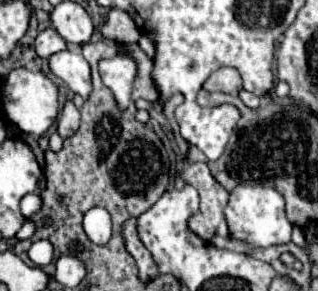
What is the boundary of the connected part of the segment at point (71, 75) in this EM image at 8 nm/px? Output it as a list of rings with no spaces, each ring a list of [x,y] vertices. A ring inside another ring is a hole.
[[[63,50],[59,54],[53,54],[49,58],[49,68],[55,76],[59,76],[75,94],[89,98],[93,86],[91,86],[91,70],[89,62],[75,52]]]

